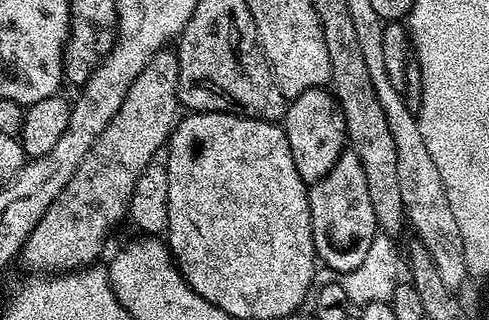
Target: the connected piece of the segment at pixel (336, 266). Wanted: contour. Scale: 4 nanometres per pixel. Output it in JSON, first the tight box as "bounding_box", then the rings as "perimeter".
{"bounding_box":[309,150,379,274],"perimeter":[[[346,150],[341,153],[341,157],[335,162],[335,166],[331,166],[331,170],[327,170],[327,174],[322,180],[317,180],[309,188],[309,209],[311,210],[311,230],[313,231],[313,251],[316,259],[321,260],[336,274],[344,274],[355,270],[355,266],[360,266],[363,258],[367,255],[367,250],[371,247],[371,242],[379,235],[377,219],[375,218],[375,210],[371,210],[371,197],[367,194],[367,178],[363,175],[363,162],[359,162],[359,154],[355,154],[352,150]]]}

